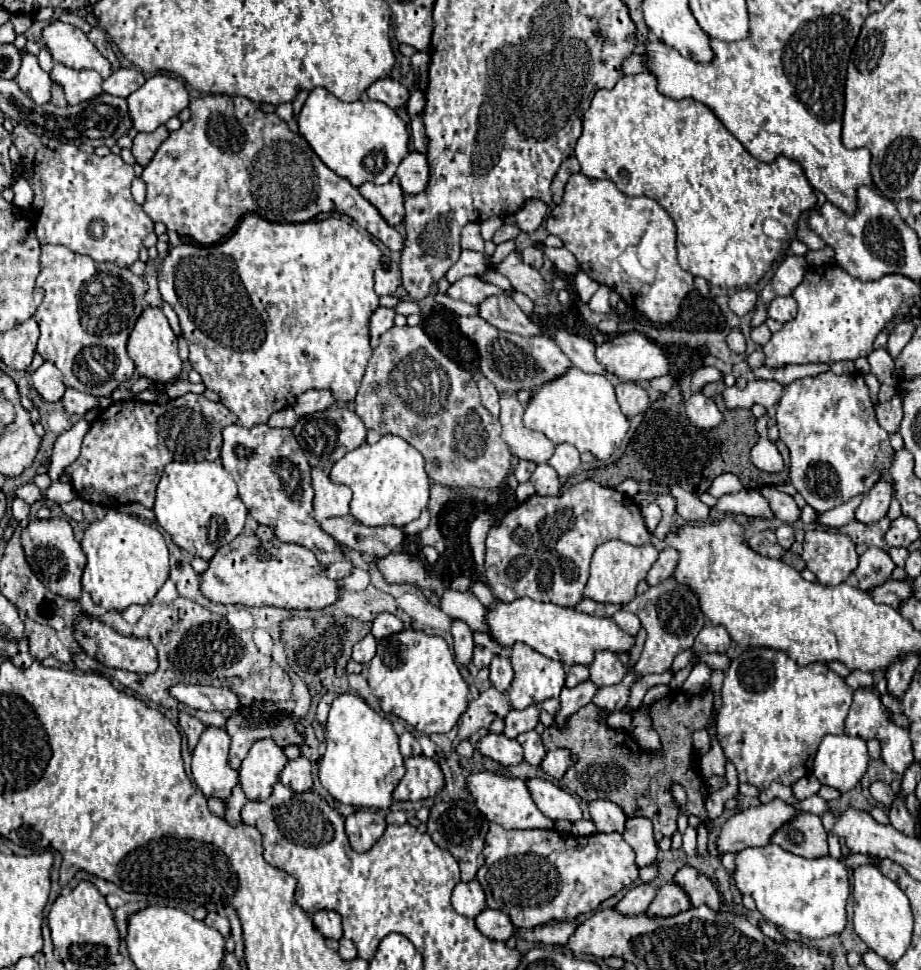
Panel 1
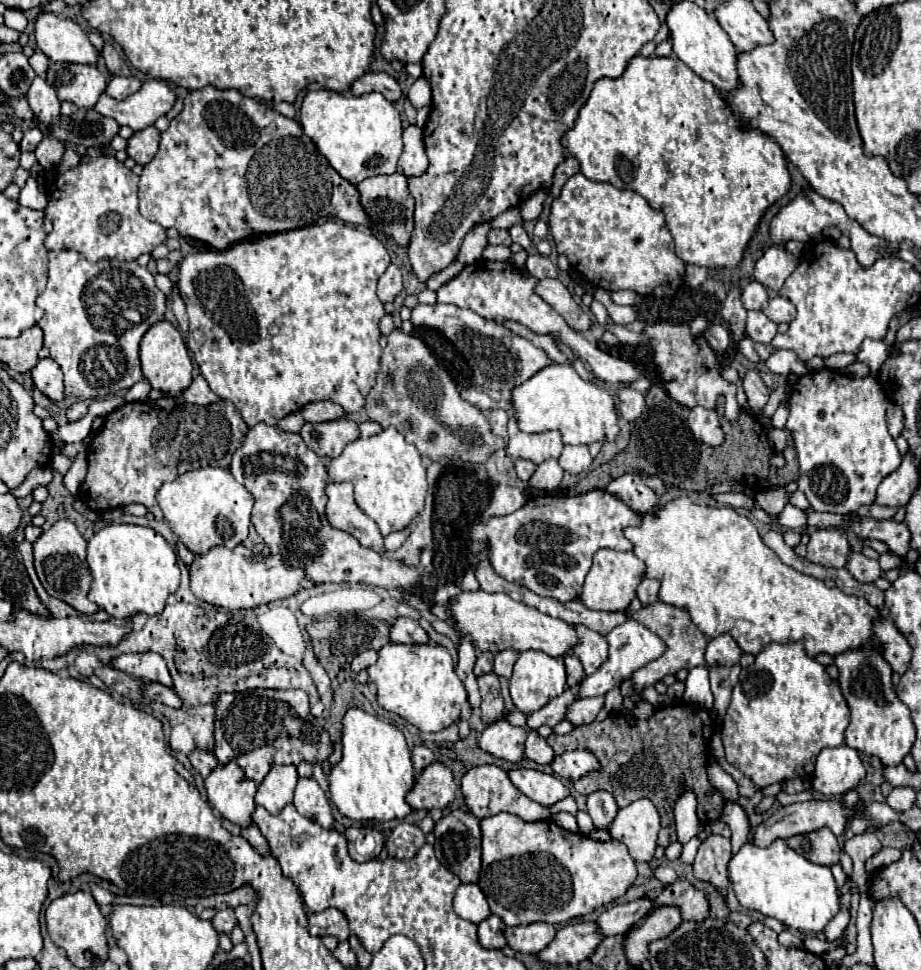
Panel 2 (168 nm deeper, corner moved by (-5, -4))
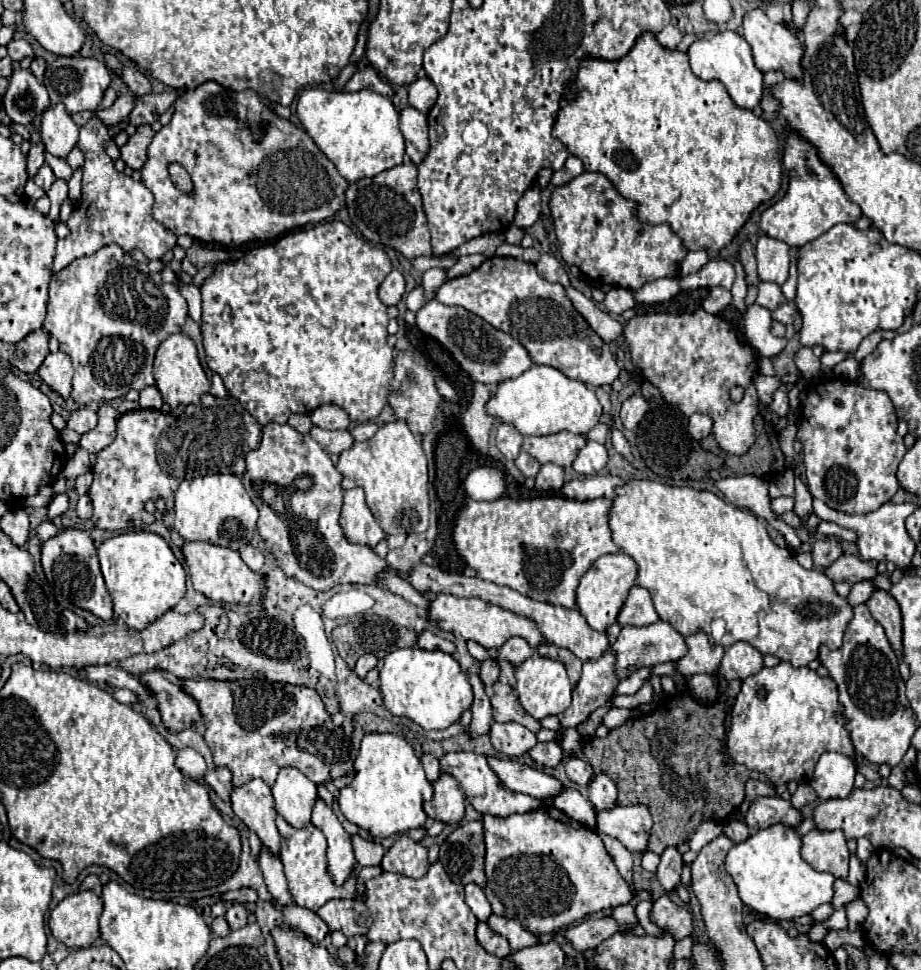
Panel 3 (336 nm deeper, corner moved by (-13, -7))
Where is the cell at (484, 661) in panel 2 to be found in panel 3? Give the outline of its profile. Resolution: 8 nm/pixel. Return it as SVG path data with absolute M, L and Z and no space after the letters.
M488 658L480 666L480 678L484 684L494 684L500 678L500 664L496 658Z

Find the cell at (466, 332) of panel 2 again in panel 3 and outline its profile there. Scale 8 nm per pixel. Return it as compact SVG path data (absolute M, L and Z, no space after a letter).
M438 300L426 302L418 314L416 314L416 326L436 338L450 354L454 360L470 374L472 380L488 384L488 386L498 386L502 380L512 380L514 376L520 376L522 372L530 370L534 362L530 360L530 354L518 340L514 340L510 334L496 330L492 324L484 322L480 316L458 308L458 306L444 306Z

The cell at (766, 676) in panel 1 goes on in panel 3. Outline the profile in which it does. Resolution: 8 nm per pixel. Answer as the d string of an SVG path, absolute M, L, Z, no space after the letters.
M780 662L778 666L774 668L762 668L760 672L748 676L744 682L742 682L742 688L736 696L736 704L734 704L734 710L732 710L732 728L730 728L730 734L728 734L728 752L730 756L734 758L734 762L738 764L744 764L748 770L756 770L756 772L762 772L766 774L766 778L774 784L774 786L780 786L780 784L788 784L790 780L796 780L796 782L810 782L812 776L814 776L814 768L816 768L816 762L818 758L828 752L828 750L834 750L834 752L840 752L844 756L856 756L854 754L854 746L852 746L852 740L850 740L850 732L846 728L848 720L842 712L842 706L838 702L838 690L836 690L836 684L830 676L818 676L814 670L810 670L808 666L800 666L800 668L794 668L790 662Z

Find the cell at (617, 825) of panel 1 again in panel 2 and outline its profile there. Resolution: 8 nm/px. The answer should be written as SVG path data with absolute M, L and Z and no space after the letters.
M608 791L590 793L586 797L586 805L588 805L588 813L590 813L596 827L608 829L610 821L614 819L614 813L618 813L618 805Z

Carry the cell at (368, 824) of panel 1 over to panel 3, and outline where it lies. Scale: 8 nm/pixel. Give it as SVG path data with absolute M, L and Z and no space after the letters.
M352 836L354 842L354 854L356 854L356 862L360 866L378 866L382 862L384 856L384 848L378 842L370 842L362 836Z

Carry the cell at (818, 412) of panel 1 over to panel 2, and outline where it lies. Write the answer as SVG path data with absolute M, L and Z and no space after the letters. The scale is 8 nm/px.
M820 369L808 375L802 375L794 385L790 395L790 417L786 431L790 433L794 447L798 451L800 479L798 489L808 497L814 511L828 513L854 513L860 507L870 507L876 499L876 487L880 481L898 469L902 455L896 449L892 435L886 425L886 405L888 397L874 375L864 379L842 375L840 371Z

